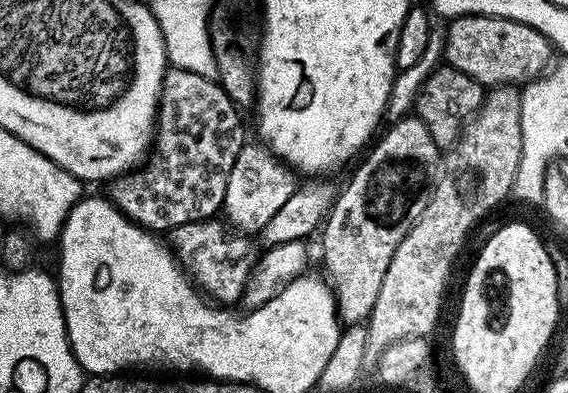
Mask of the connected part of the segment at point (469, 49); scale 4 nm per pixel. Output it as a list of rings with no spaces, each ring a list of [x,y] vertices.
[[[456,16],[445,28],[443,60],[484,86],[526,86],[552,67],[549,38],[529,26],[496,16]]]

